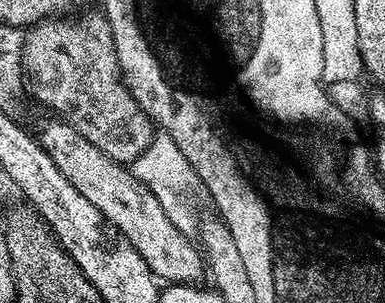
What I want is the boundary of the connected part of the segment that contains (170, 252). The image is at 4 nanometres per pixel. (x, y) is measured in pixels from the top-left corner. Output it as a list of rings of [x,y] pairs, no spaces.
[[[62,119],[48,121],[38,133],[43,148],[51,157],[58,171],[71,185],[134,245],[152,274],[170,285],[178,283],[199,284],[204,277],[204,257],[192,245],[192,239],[178,230],[167,217],[166,211],[154,196],[151,187],[145,185],[125,164],[114,162],[93,142],[86,140],[73,126]]]

